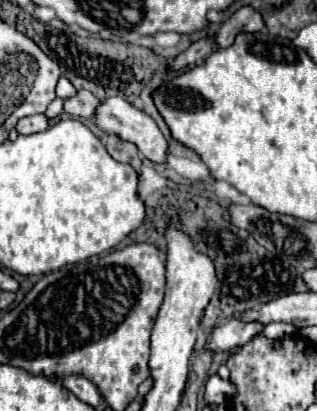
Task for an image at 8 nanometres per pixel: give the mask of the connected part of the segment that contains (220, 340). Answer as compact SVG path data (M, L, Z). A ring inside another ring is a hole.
M233 317L229 323L225 323L213 331L209 347L213 351L227 353L229 349L233 349L237 345L249 343L261 329L263 329L263 325L245 325L243 321L237 321Z

